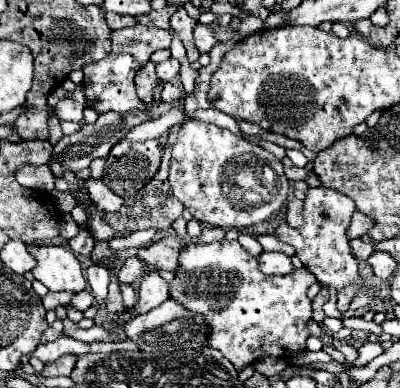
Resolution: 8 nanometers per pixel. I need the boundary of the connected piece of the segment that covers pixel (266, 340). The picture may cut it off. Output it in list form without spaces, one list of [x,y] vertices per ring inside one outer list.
[[[237,240],[187,244],[179,254],[179,270],[175,272],[175,280],[171,282],[171,298],[207,318],[207,324],[211,326],[209,346],[217,348],[225,358],[229,358],[237,366],[237,370],[241,370],[265,356],[277,356],[289,360],[295,352],[305,350],[305,340],[311,334],[307,322],[311,320],[313,314],[307,290],[315,280],[317,278],[305,266],[287,274],[287,278],[265,274],[259,268],[257,258],[251,256]]]

